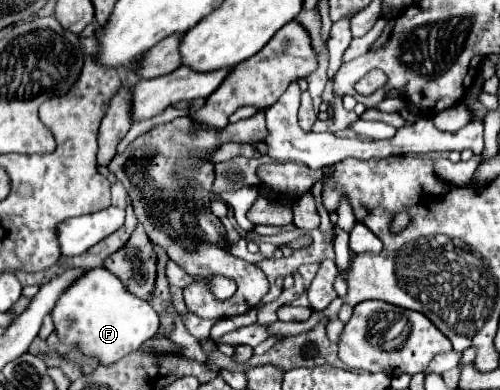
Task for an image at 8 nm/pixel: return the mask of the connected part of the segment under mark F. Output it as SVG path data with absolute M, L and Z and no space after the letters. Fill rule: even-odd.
M95 267L95 269L85 271L79 279L75 279L59 295L59 299L53 307L53 321L55 321L55 333L59 335L59 339L63 343L77 345L85 355L95 357L99 363L115 363L123 355L129 355L129 353L137 351L159 329L159 317L157 317L155 309L147 301L135 299L135 295L131 295L123 287L123 283L111 271L107 271L103 267Z

